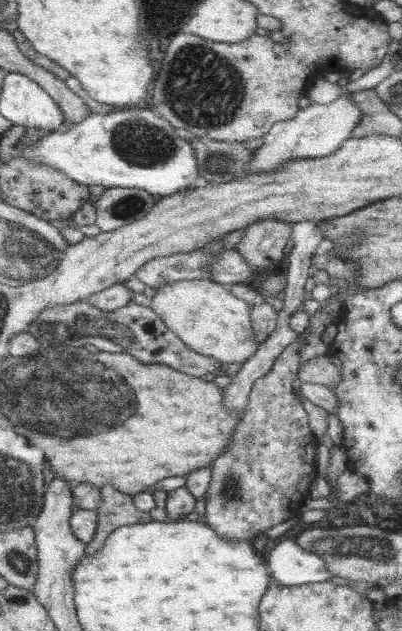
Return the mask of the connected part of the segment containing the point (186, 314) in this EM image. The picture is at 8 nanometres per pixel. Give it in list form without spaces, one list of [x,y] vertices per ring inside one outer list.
[[[179,280],[171,284],[163,284],[151,296],[150,308],[191,350],[212,356],[223,365],[243,364],[257,350],[258,343],[254,341],[254,332],[250,321],[250,307],[231,294],[228,287],[211,282],[211,280]]]

